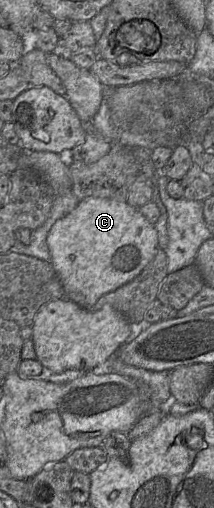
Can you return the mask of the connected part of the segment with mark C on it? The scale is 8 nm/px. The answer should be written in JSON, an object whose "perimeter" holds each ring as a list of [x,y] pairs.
{"perimeter":[[[89,197],[55,222],[48,232],[50,262],[57,273],[65,297],[91,309],[98,299],[130,282],[154,258],[158,235],[139,208],[126,201]]]}

